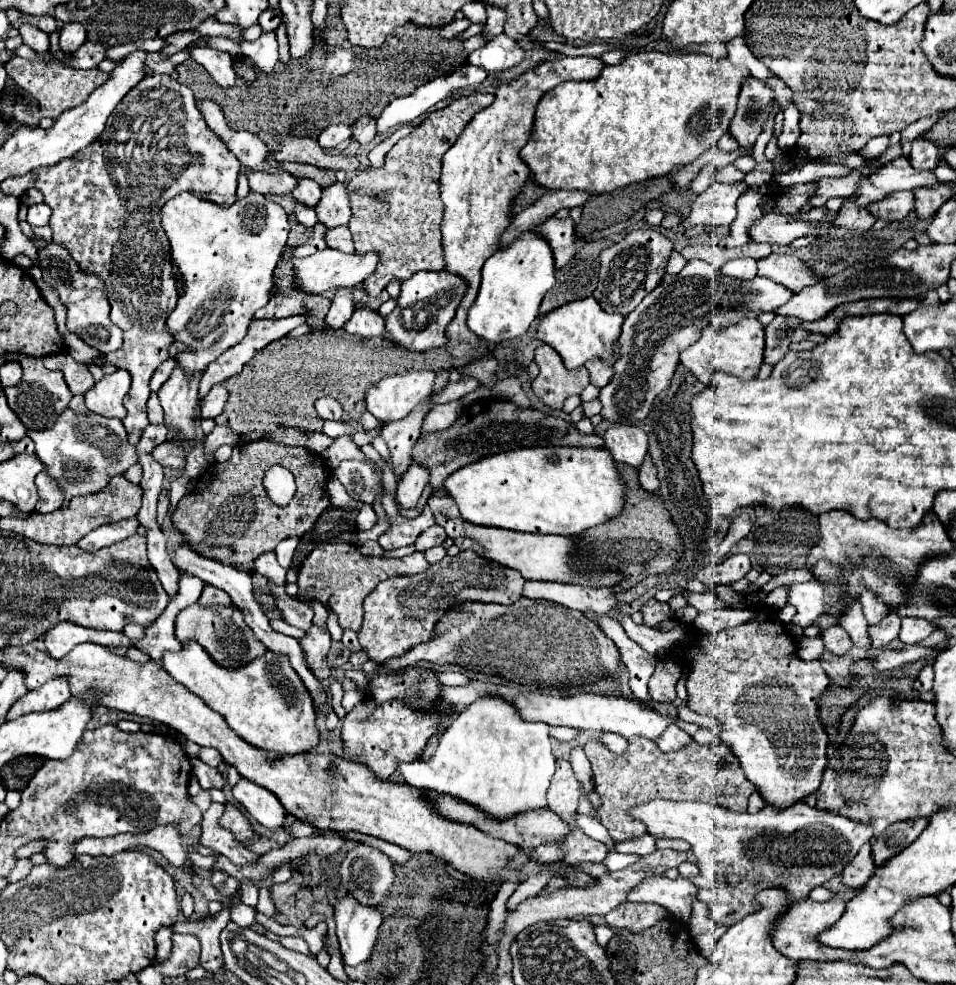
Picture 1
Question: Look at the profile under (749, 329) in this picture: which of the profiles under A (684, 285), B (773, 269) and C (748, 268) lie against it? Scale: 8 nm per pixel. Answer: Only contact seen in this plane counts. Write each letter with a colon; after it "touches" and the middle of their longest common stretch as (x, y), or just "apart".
A: touches (693, 342)
B: apart
C: apart

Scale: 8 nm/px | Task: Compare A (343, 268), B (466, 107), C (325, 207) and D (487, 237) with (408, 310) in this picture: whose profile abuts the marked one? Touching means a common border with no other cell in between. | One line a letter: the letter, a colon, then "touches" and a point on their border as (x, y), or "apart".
A: apart
B: touches (423, 270)
C: apart
D: touches (459, 302)

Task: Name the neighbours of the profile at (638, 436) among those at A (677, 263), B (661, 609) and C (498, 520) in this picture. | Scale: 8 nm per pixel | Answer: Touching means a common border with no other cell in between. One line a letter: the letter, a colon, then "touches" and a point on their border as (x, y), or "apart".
A: apart
B: apart
C: touches (610, 454)

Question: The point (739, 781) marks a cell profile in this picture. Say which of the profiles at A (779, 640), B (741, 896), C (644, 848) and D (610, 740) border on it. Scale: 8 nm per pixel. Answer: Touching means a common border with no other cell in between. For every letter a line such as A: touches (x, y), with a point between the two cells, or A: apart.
A: touches (739, 764)
B: touches (677, 800)
C: touches (629, 839)
D: touches (610, 749)

